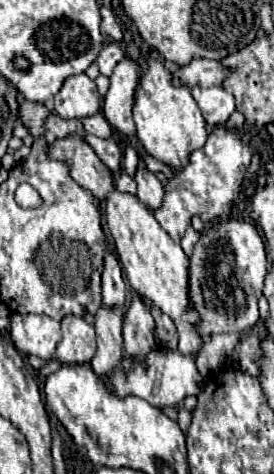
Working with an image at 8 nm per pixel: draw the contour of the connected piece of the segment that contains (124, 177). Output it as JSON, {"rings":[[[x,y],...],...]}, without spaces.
{"rings":[[[121,172],[119,174],[119,182],[115,178],[115,186],[119,192],[129,192],[129,194],[135,194],[137,192],[137,186],[135,186],[135,180],[127,174],[127,172]]]}

